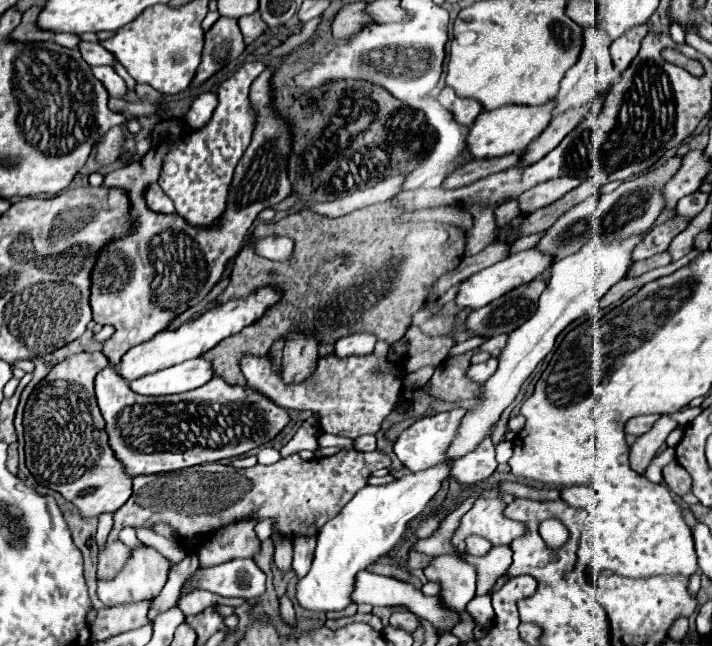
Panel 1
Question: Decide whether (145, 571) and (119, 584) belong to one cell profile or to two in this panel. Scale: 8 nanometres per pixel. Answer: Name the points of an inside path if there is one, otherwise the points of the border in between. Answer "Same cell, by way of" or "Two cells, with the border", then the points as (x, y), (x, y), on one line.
Same cell, by way of (132, 581)

